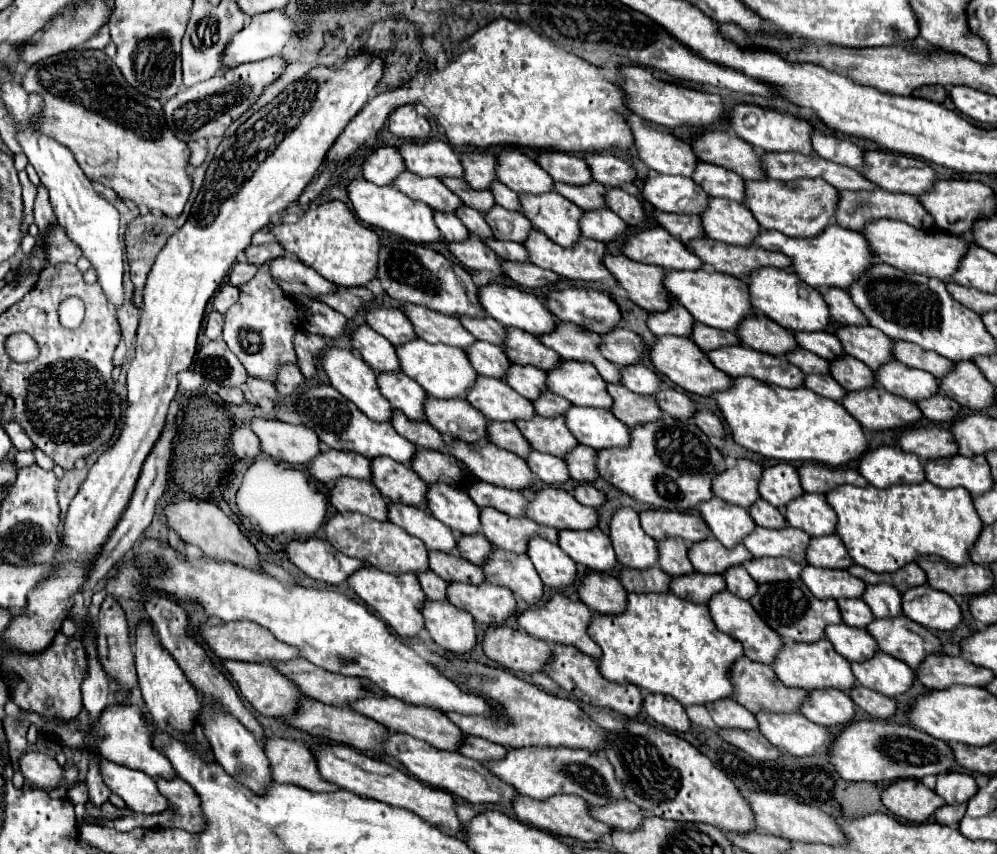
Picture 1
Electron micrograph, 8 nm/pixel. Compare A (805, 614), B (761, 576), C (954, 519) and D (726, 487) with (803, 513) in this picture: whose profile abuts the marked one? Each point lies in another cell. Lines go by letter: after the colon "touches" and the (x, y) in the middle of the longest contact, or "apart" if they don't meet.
A: apart
B: apart
C: touches (834, 510)
D: apart

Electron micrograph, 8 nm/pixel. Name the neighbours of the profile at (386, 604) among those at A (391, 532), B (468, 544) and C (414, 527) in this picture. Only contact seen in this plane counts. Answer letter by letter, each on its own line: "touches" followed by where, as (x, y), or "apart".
A: touches (391, 573)
B: apart
C: apart

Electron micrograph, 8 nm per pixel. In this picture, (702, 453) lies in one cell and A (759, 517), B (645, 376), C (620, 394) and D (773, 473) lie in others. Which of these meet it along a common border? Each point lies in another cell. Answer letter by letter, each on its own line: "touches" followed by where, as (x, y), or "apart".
A: apart
B: apart
C: touches (649, 422)
D: apart

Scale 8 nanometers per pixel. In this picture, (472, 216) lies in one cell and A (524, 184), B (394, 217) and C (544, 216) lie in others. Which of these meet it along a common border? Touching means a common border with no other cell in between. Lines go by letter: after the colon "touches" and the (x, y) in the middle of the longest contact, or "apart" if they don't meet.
A: apart
B: apart
C: apart

